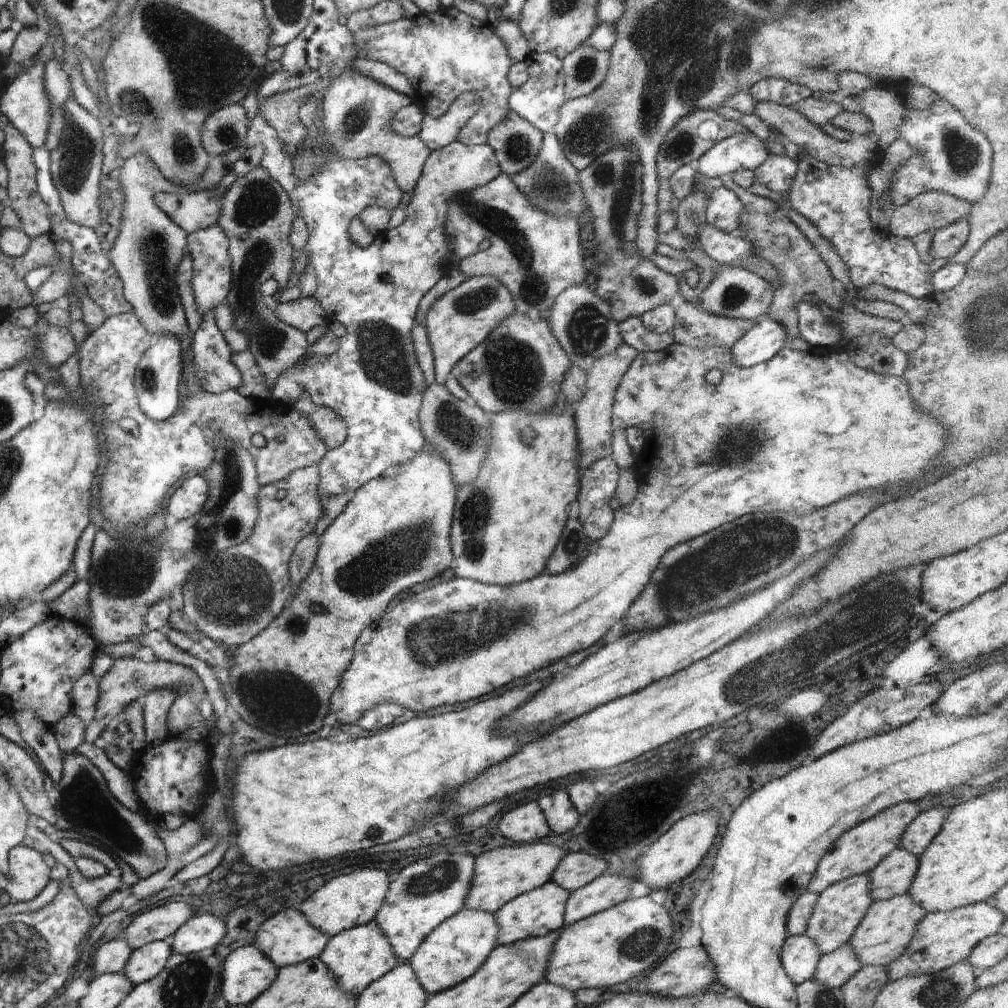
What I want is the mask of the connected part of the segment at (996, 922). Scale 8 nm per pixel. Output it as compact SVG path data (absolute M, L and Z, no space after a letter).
M980 901L951 911L926 913L918 923L915 935L906 950L887 968L890 981L900 977L915 977L943 971L953 964L968 960L972 949L987 936L999 932L1000 925L1006 920L990 901Z

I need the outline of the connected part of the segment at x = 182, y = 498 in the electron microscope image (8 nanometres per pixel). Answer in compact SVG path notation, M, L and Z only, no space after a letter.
M190 474L169 498L168 512L177 518L187 519L200 512L208 498L208 485L200 474Z

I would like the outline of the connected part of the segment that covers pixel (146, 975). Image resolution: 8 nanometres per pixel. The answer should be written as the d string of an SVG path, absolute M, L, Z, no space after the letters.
M170 940L152 941L132 951L123 973L134 986L146 983L166 966L172 953Z

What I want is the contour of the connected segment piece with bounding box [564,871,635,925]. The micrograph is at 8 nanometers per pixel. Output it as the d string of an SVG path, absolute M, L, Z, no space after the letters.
M609 871L577 891L572 891L564 911L565 924L575 923L625 901L632 892L634 881L634 878L615 875Z

